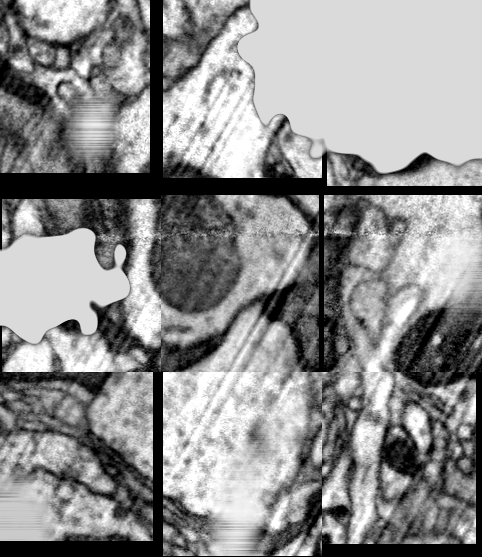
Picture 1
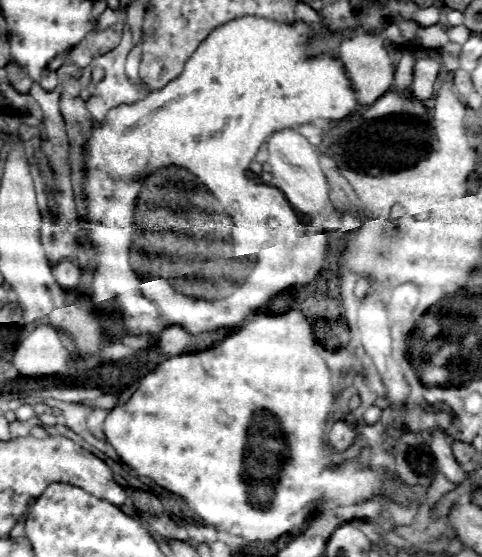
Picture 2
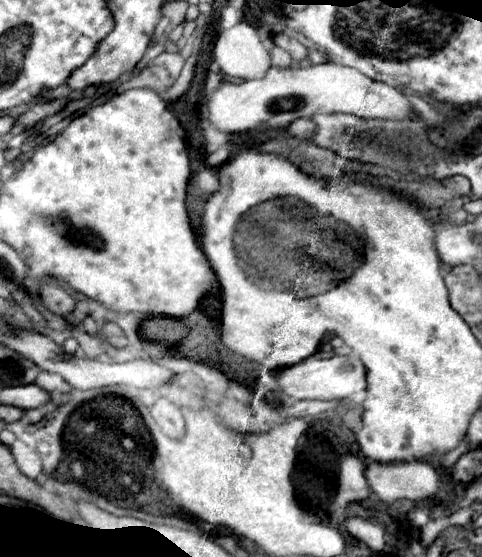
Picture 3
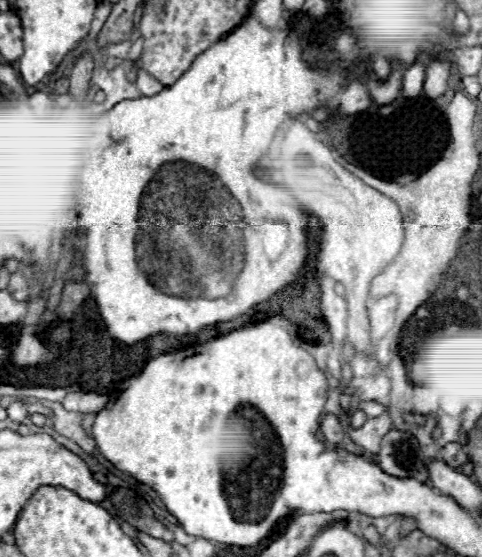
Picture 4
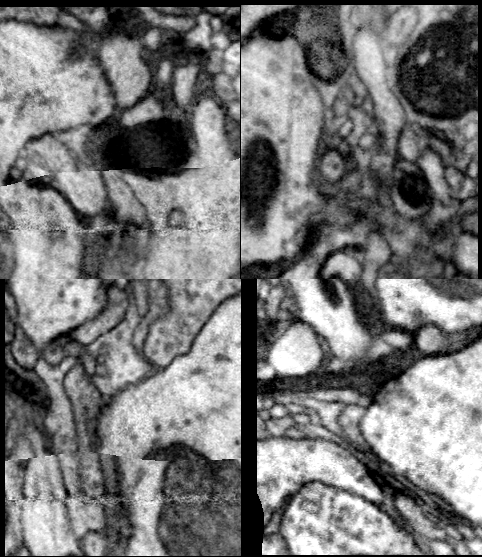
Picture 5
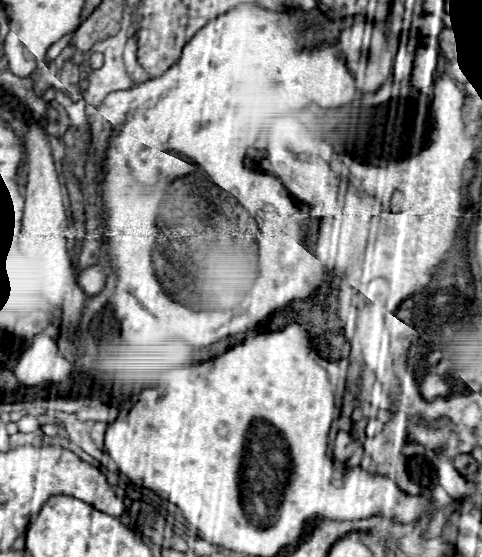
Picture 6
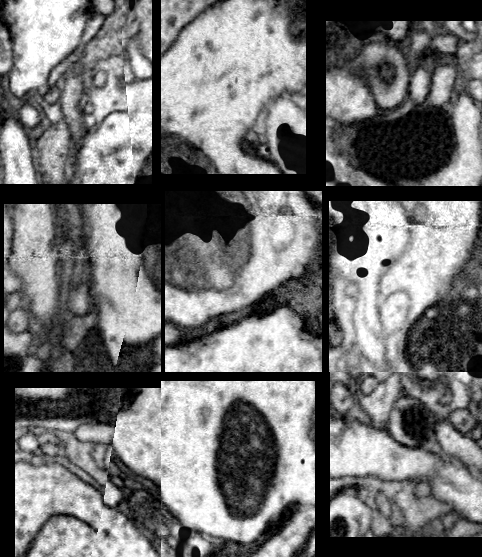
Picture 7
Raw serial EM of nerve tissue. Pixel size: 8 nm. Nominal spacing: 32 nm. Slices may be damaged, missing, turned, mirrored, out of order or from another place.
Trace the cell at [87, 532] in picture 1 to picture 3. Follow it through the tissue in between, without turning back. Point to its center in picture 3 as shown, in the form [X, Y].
[7, 48]

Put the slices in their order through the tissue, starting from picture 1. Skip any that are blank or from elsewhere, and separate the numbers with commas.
1, 3, 5, 2, 6, 7, 4

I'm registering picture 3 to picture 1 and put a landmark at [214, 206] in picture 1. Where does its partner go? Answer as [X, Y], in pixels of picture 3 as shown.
[326, 283]

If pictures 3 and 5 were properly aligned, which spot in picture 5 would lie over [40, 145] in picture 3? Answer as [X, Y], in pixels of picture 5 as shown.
[451, 509]

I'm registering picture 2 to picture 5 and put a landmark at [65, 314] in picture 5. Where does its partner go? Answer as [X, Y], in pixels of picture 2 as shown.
[59, 38]

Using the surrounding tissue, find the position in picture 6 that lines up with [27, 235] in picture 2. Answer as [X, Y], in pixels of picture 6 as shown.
[52, 243]

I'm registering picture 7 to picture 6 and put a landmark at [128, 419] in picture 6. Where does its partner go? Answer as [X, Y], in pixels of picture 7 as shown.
[130, 411]

